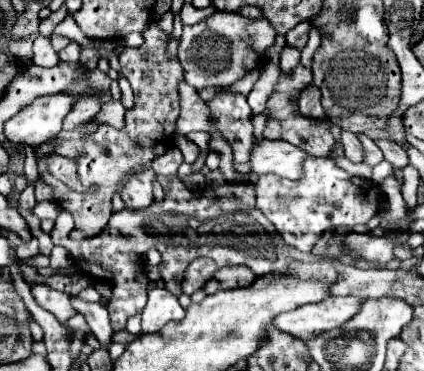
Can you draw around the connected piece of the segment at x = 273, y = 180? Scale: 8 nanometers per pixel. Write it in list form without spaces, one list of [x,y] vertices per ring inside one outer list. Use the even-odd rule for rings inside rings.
[[[315,157],[305,161],[303,179],[291,181],[279,175],[261,175],[255,183],[255,193],[257,207],[283,235],[285,243],[299,251],[311,251],[327,229],[367,223],[377,213],[381,195],[377,185],[361,177],[351,177],[347,171],[339,169],[333,159]]]

